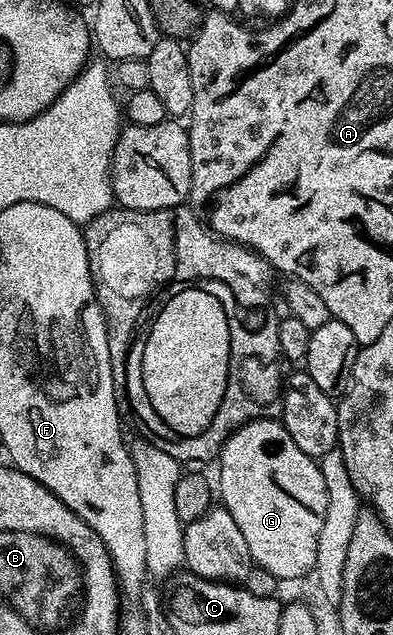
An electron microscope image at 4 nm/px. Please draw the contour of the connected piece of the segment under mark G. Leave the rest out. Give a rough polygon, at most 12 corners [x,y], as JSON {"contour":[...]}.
{"contour":[[283,421],[237,428],[218,498],[253,563],[311,575],[326,483]]}

